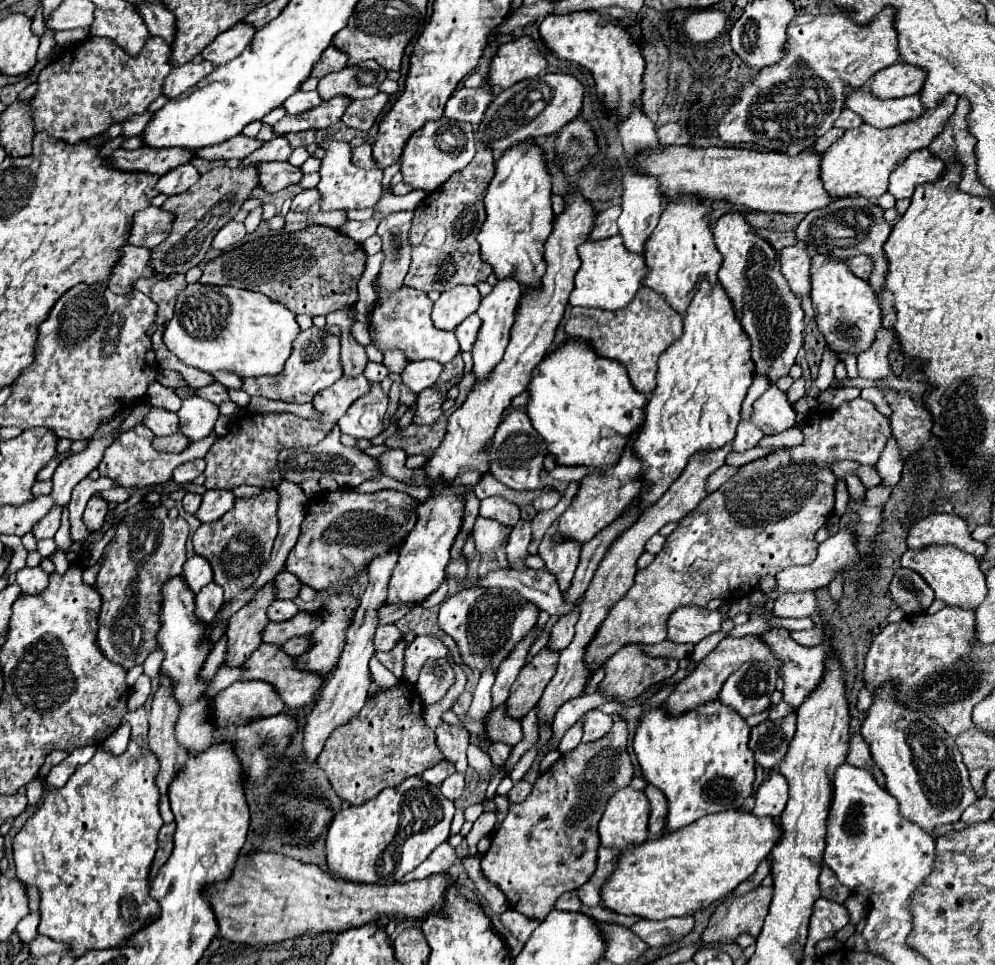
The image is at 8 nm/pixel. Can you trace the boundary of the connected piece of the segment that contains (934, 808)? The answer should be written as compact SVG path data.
M892 686L874 692L876 700L862 722L862 736L870 744L876 766L886 776L886 790L898 800L900 814L932 834L938 826L956 824L962 812L978 800L962 754L950 734L922 712L908 712L894 702Z

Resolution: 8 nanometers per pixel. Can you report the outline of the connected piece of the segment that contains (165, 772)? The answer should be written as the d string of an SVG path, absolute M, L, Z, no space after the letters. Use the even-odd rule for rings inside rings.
M160 676L160 688L154 694L152 710L148 714L150 732L148 746L160 760L160 770L156 774L156 786L162 796L168 794L170 782L182 772L188 756L174 742L174 718L178 716L178 706L170 698L170 686L166 686L166 678Z

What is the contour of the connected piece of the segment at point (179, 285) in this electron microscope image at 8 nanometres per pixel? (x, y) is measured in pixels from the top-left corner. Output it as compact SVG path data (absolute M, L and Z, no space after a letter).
M174 274L172 278L146 278L146 280L138 280L136 282L136 290L144 292L146 296L150 296L154 302L158 302L158 318L154 322L154 330L156 326L168 322L174 316L174 306L176 306L176 298L180 292L184 292L184 288L188 286L184 274Z

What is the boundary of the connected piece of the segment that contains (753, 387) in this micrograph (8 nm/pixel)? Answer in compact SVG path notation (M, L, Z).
M756 374L754 376L754 382L750 384L750 388L748 388L748 394L746 394L746 398L744 398L744 404L742 404L742 412L740 412L740 416L742 418L748 418L748 414L750 414L750 408L752 408L752 404L754 404L754 400L766 390L770 386L770 380L768 380L768 376L764 376L764 374Z

